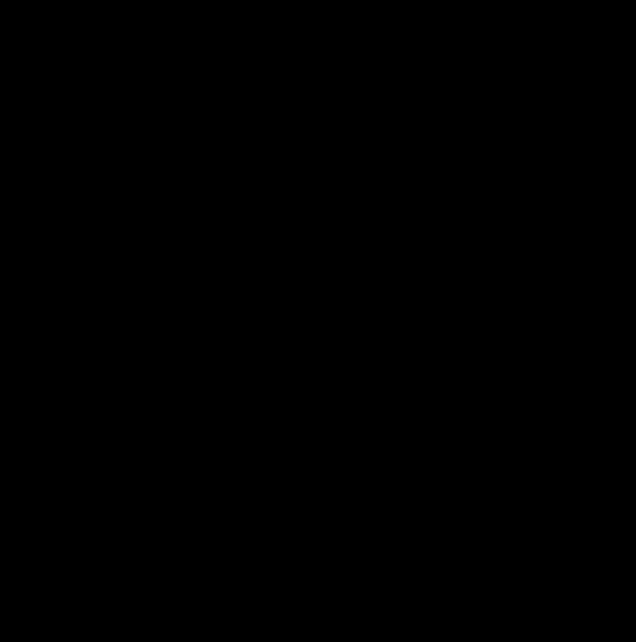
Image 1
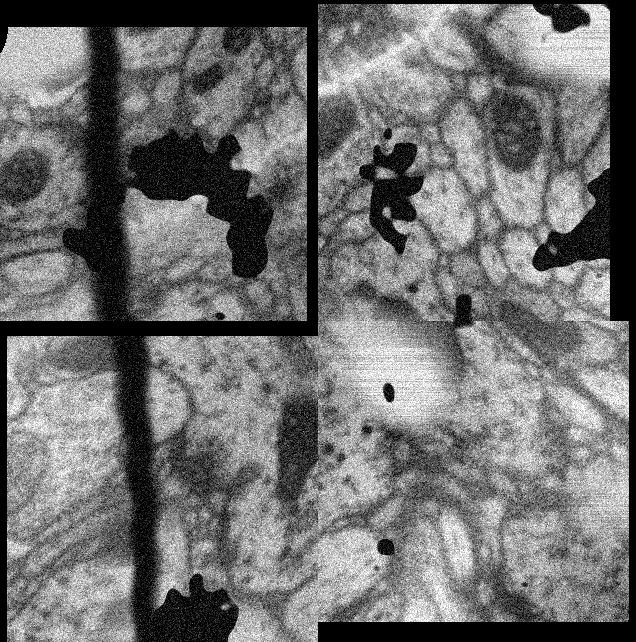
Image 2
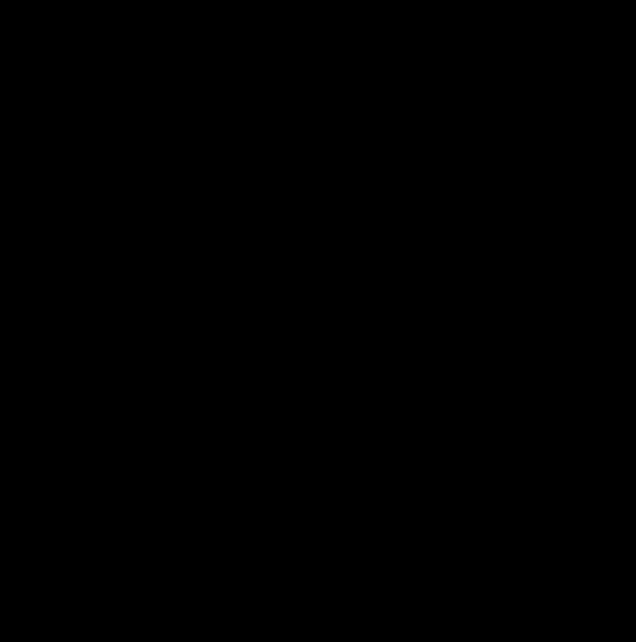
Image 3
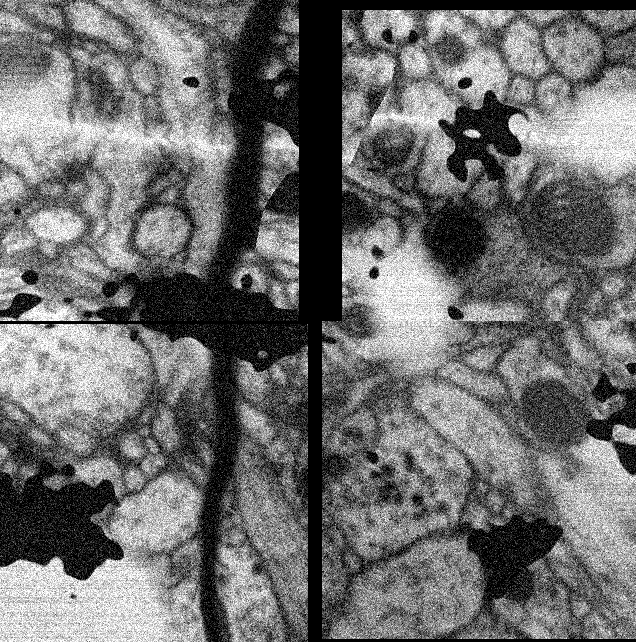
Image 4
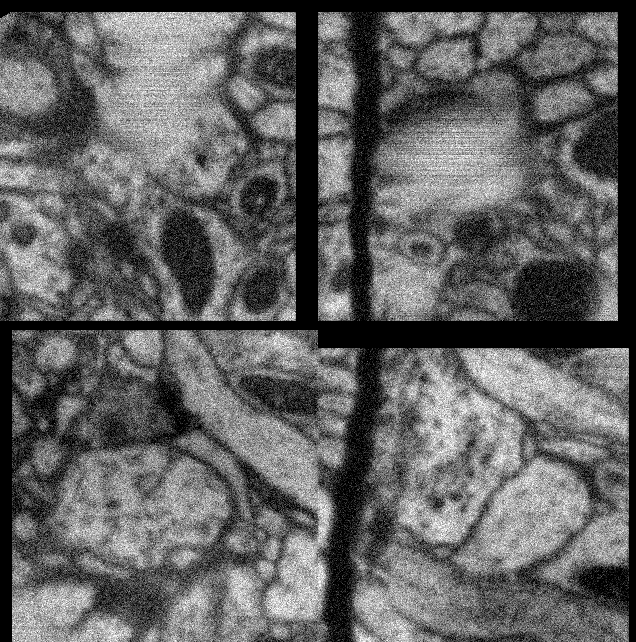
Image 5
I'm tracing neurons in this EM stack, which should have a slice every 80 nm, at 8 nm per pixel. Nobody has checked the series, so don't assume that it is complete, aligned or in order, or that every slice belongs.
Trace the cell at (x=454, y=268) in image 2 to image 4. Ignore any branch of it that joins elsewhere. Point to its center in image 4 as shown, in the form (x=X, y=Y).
(x=487, y=190)

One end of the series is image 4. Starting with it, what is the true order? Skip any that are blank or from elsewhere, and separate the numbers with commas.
4, 5, 2

